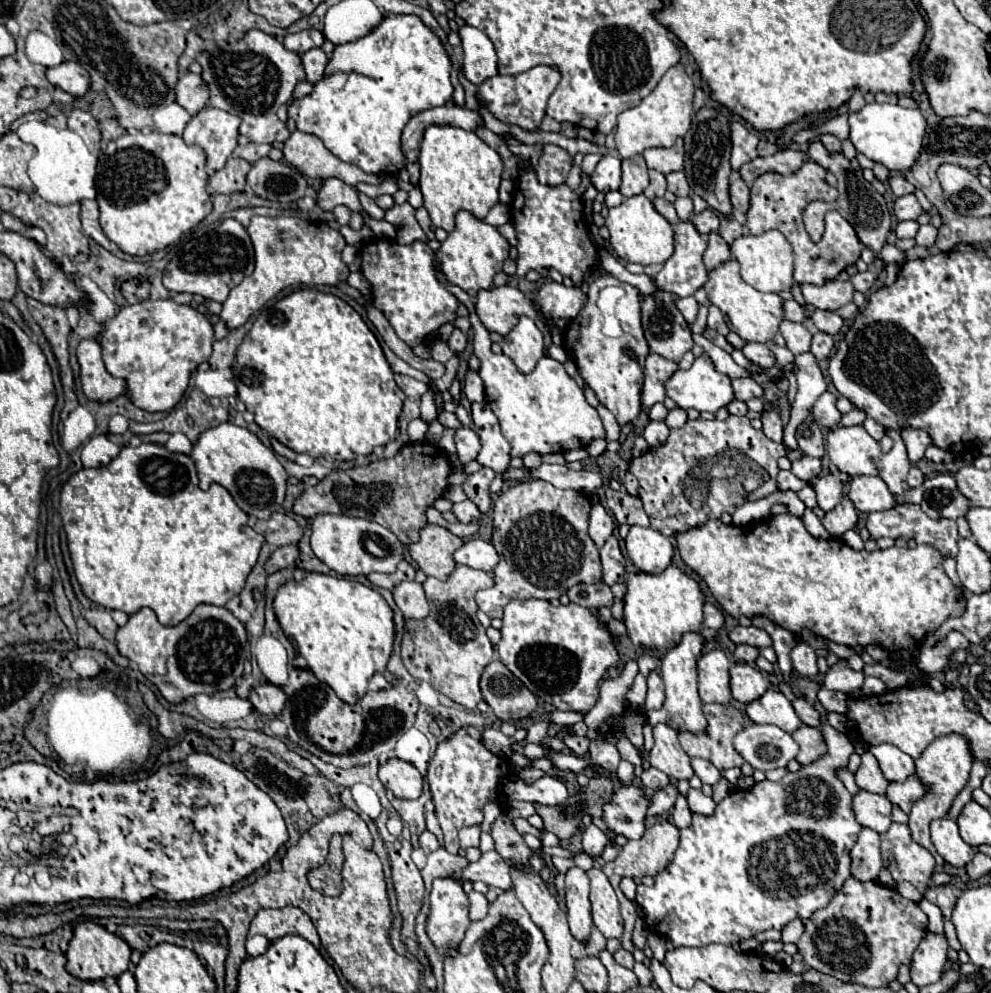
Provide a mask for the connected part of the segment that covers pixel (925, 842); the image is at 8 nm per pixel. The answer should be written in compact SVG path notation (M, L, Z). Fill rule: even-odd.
M949 734L949 736L943 736L943 738L937 738L933 740L925 752L921 754L921 758L915 762L915 772L921 780L921 784L929 786L929 790L923 794L921 800L917 800L909 812L909 830L911 830L911 838L915 840L919 845L923 846L933 854L936 863L938 865L944 865L946 862L937 854L933 842L930 837L930 824L931 820L935 818L945 818L949 808L951 808L951 802L955 800L955 796L965 788L967 780L969 780L969 770L971 770L971 764L973 764L973 756L971 756L971 750L969 750L969 744L963 736L959 734Z

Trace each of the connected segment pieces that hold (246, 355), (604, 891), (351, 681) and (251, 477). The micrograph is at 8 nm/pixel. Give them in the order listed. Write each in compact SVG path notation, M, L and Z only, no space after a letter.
M297 290L297 292L289 294L289 296L285 296L283 300L275 302L273 306L261 310L261 314L253 322L247 338L241 342L241 346L237 350L237 364L235 366L239 368L237 374L235 374L235 384L237 384L239 400L255 416L255 422L263 430L267 430L281 444L289 446L293 452L305 452L311 458L323 458L327 462L349 460L351 458L351 452L355 456L367 456L377 446L387 444L391 440L391 436L397 432L397 416L399 416L399 412L402 412L403 398L401 398L401 390L397 388L397 384L393 380L393 370L387 364L377 338L367 328L367 324L363 322L363 318L345 300L341 300L341 298L333 296L333 294L323 294L323 292L317 292L317 290Z
M591 868L585 872L591 882L591 916L593 924L599 928L599 932L607 938L621 938L623 934L623 918L619 912L619 900L617 894L607 880L607 876L599 868Z
M309 572L301 582L287 582L273 600L277 622L307 660L309 670L347 702L357 704L371 676L385 670L393 650L393 612L379 592L359 582Z
M221 422L215 428L207 428L205 432L199 434L189 456L197 468L199 488L207 490L211 482L221 484L223 488L229 490L237 506L249 516L267 520L285 500L287 482L285 468L279 464L275 452L267 448L247 428L235 426L233 422Z

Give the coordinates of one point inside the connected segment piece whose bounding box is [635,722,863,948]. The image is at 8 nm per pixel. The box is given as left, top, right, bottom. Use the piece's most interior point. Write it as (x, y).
(705, 895)

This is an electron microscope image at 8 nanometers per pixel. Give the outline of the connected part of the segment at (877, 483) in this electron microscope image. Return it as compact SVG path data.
M851 476L845 488L845 496L863 514L889 510L895 506L893 494L879 476Z

